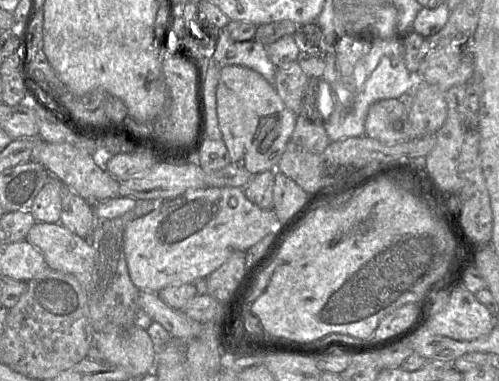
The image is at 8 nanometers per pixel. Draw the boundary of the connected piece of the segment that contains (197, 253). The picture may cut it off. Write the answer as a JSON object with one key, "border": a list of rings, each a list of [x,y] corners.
{"border":[[[233,186],[206,187],[188,190],[182,195],[158,202],[158,206],[150,213],[129,222],[124,229],[124,254],[130,279],[139,291],[158,292],[171,285],[192,284],[198,280],[206,279],[213,271],[218,269],[234,251],[247,251],[267,234],[271,233],[277,225],[275,212],[272,209],[263,209],[252,203],[245,195],[243,188]]]}

